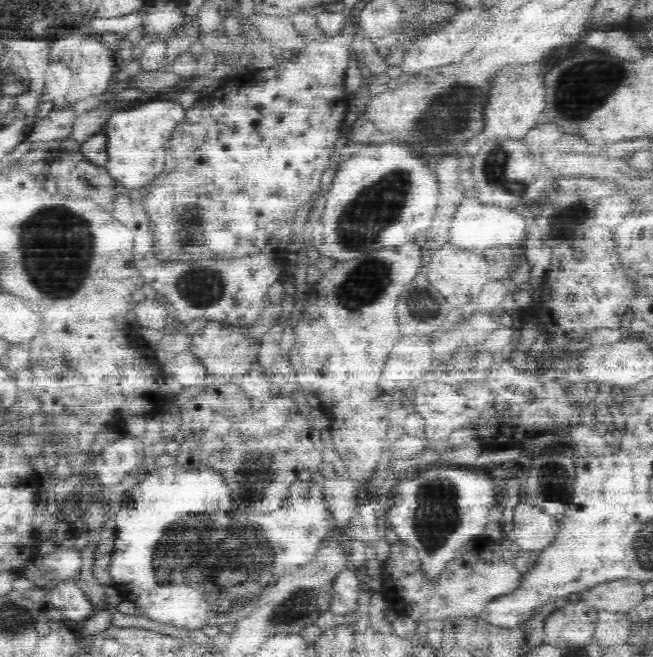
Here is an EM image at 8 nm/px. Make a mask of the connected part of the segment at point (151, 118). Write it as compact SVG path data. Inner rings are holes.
M153 94L132 95L116 106L105 123L107 129L108 162L106 169L114 180L126 188L146 190L165 170L165 146L170 135L185 119L187 106L178 99L161 98ZM130 104L130 110L122 110Z

